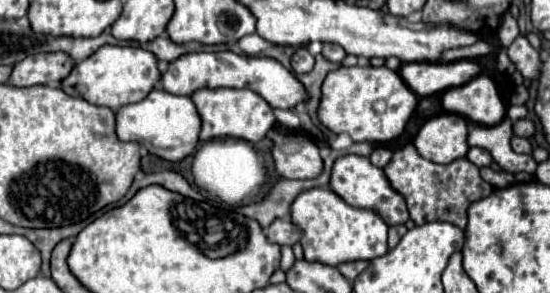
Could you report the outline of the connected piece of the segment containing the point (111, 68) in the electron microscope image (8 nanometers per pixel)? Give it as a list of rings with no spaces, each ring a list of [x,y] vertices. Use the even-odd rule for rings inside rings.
[[[103,46],[99,52],[79,62],[73,72],[59,84],[61,90],[69,96],[83,98],[97,106],[107,106],[113,112],[119,108],[143,100],[161,80],[157,56],[145,48],[133,46]]]

